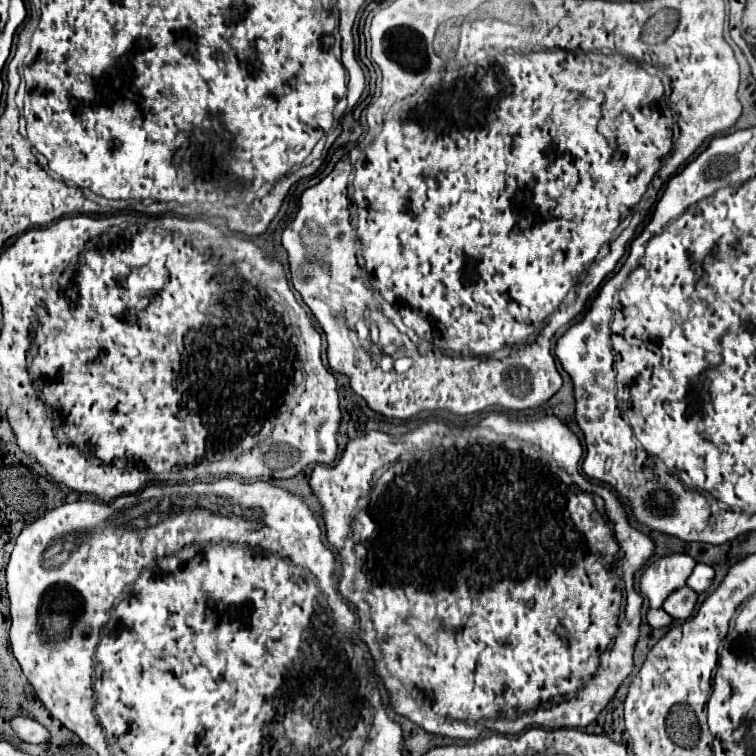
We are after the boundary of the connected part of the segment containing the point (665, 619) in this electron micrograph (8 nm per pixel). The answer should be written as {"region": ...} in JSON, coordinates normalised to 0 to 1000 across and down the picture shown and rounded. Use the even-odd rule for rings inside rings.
{"region":[[[858,806],[856,808],[856,824],[861,827],[861,829],[866,829],[866,832],[874,832],[874,829],[882,829],[882,827],[888,827],[888,816],[877,808],[877,806]]]}

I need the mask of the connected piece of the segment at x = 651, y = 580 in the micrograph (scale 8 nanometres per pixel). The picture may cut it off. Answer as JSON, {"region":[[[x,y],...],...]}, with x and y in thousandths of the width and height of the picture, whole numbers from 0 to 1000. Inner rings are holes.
{"region":[[[888,731],[856,747],[848,761],[845,776],[848,784],[858,792],[858,803],[874,803],[880,790],[903,776],[911,758],[917,755],[917,747],[919,739],[909,731]]]}

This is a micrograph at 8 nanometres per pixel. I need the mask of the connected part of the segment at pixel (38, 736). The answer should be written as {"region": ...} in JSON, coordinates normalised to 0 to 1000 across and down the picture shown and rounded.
{"region":[[[17,948],[15,964],[33,983],[60,983],[65,978],[62,964],[38,948]]]}

